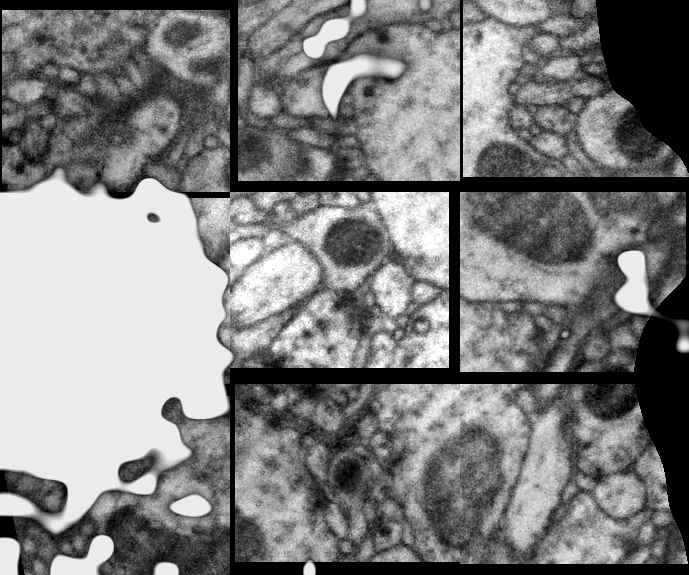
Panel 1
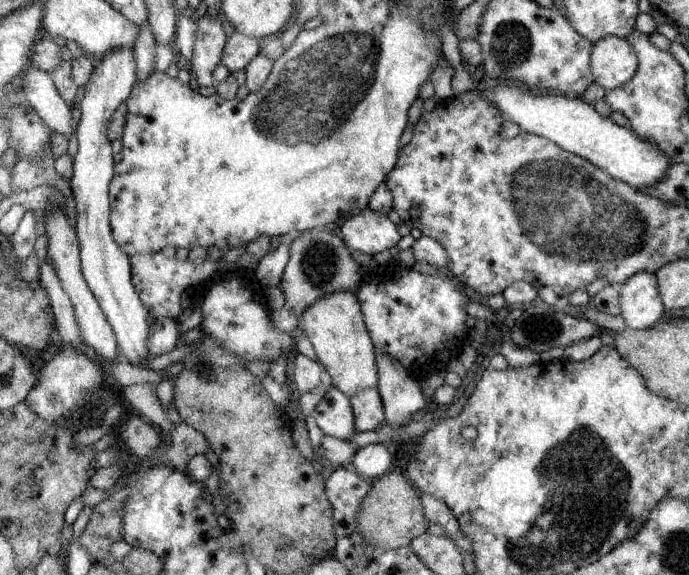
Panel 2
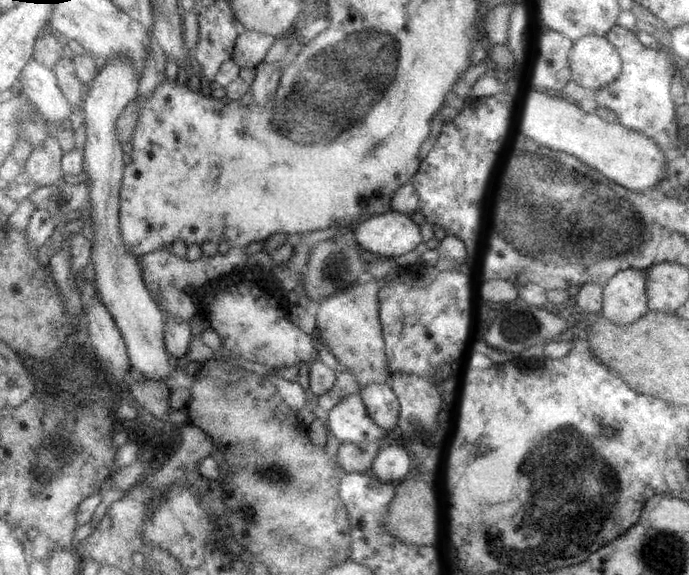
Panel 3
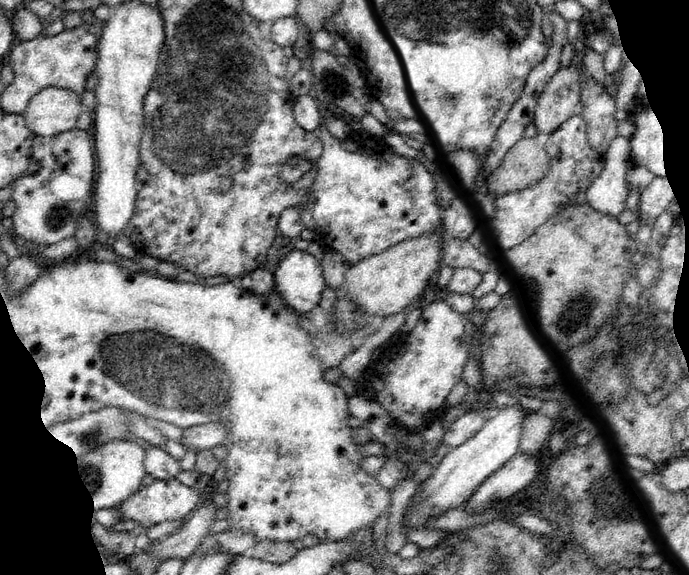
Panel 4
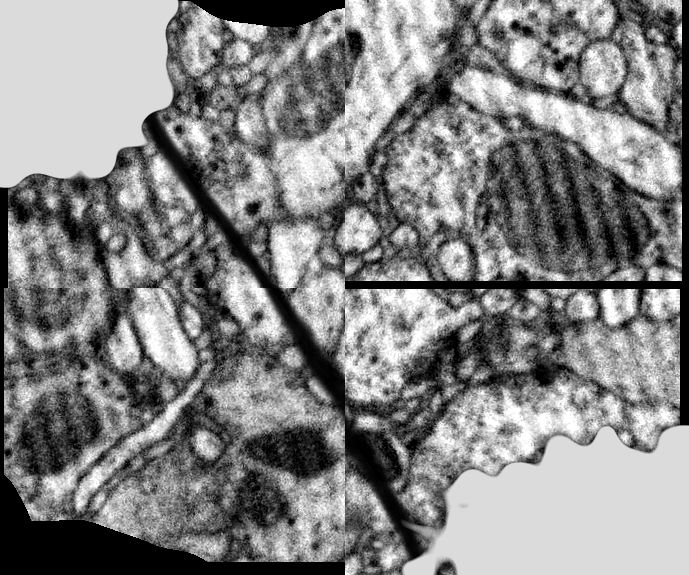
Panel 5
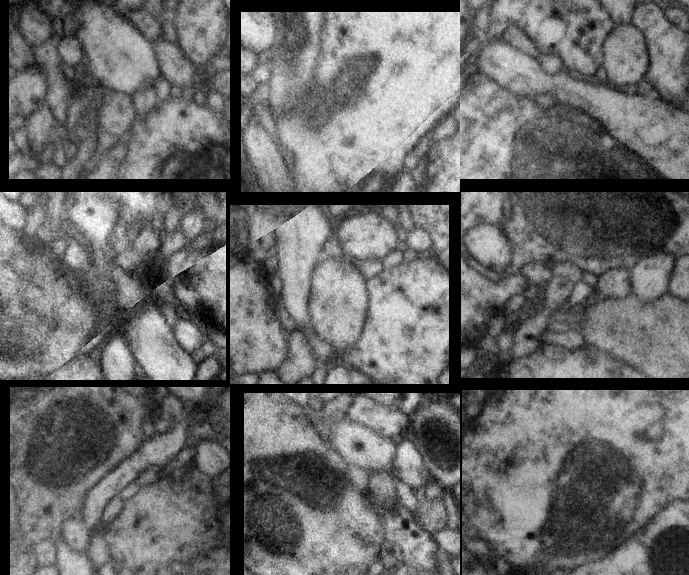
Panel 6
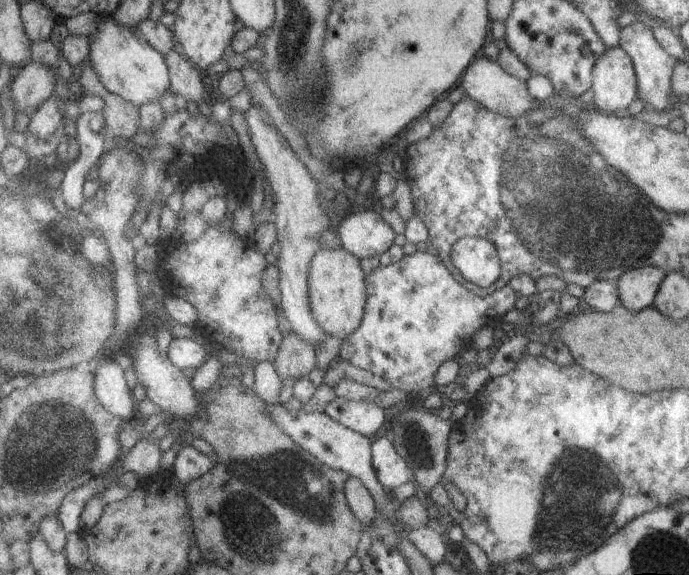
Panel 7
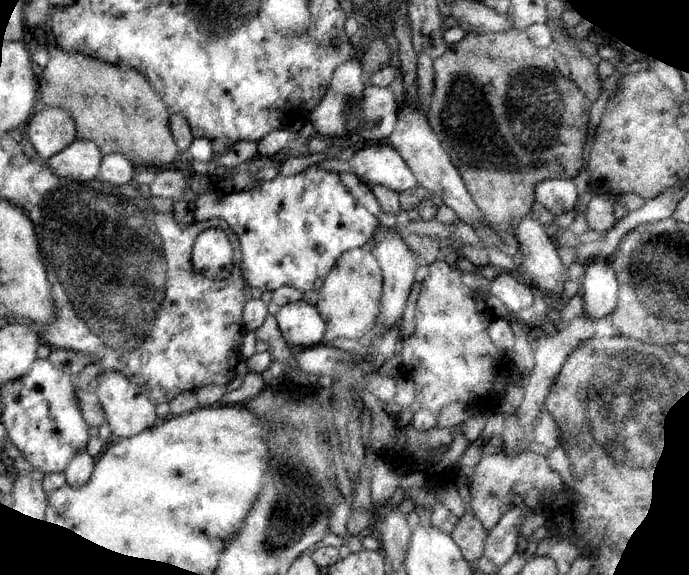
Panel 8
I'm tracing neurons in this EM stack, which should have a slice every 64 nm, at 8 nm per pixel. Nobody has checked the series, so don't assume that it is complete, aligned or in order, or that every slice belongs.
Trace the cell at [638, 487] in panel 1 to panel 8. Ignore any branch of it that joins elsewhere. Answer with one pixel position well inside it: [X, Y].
[12, 349]

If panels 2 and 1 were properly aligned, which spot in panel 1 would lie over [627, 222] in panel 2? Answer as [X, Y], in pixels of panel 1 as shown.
[463, 540]

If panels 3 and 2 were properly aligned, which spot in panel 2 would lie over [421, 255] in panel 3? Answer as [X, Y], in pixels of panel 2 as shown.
[398, 252]

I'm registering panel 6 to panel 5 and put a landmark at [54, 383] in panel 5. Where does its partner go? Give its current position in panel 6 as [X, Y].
[64, 395]

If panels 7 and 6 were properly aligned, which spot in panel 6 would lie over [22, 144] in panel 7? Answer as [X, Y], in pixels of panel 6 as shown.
[17, 140]

